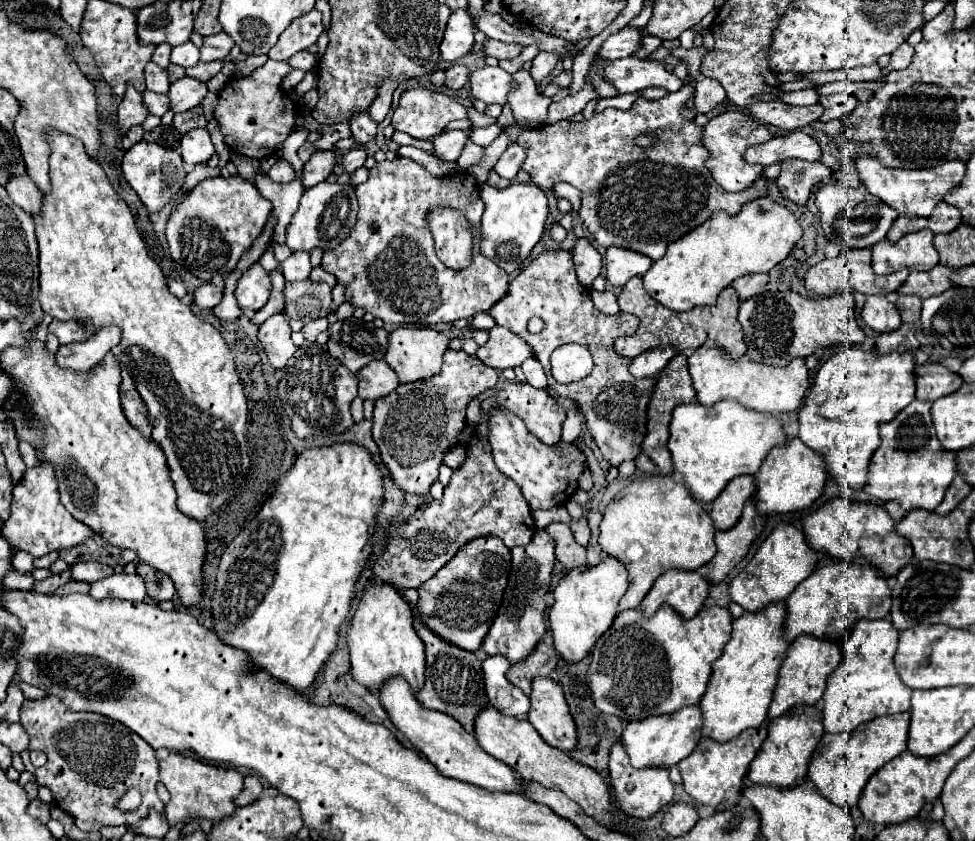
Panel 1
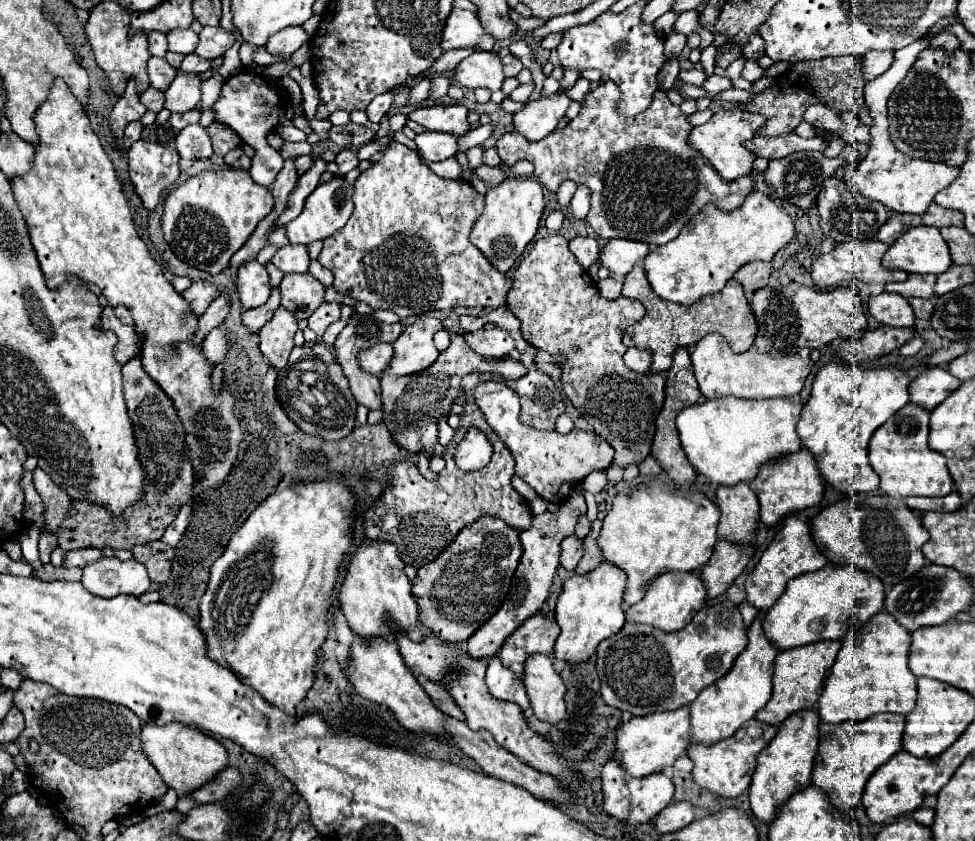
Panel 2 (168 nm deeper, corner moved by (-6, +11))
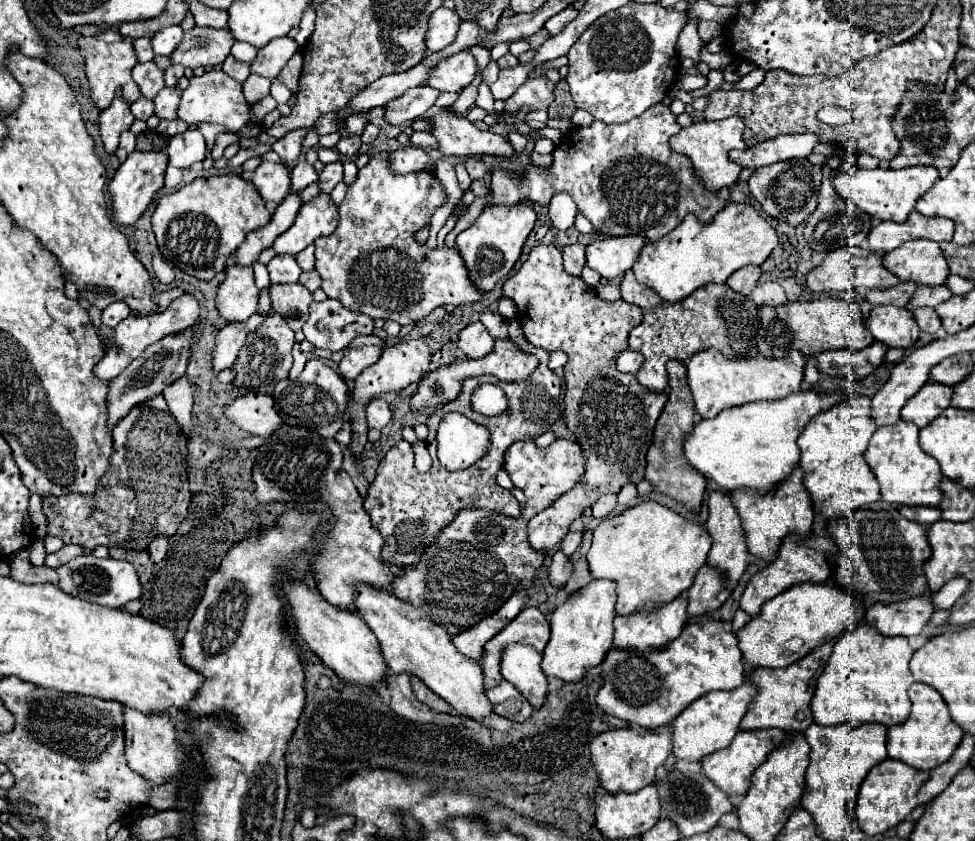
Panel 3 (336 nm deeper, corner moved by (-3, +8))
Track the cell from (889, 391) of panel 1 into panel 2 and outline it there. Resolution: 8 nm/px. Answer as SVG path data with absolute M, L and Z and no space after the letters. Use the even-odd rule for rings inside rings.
M828 363L828 365L824 365L824 367L818 371L818 375L816 375L816 379L814 379L814 387L812 387L810 401L804 405L802 417L800 417L800 421L798 421L798 435L800 435L800 439L802 439L802 445L814 453L816 467L818 467L818 473L822 475L822 479L824 479L828 485L832 485L836 491L842 491L842 493L868 493L868 491L876 491L876 489L878 489L878 475L874 473L874 469L872 469L870 463L868 463L868 441L870 441L872 433L874 433L880 425L884 425L896 411L900 411L900 409L908 403L908 383L910 383L910 381L906 381L906 371L904 371L904 369L898 369L898 367L882 367L882 369L864 369L864 371L860 371L858 367L852 367L852 365L846 365L846 363Z

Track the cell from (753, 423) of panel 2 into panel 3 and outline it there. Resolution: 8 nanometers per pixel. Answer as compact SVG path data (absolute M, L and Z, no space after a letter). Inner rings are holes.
M797 392L773 402L749 402L735 408L725 408L713 420L699 420L683 438L685 458L703 476L713 478L723 490L753 488L767 492L783 482L797 466L801 450L797 436L805 424L823 408L831 408L845 398L845 392L815 394Z

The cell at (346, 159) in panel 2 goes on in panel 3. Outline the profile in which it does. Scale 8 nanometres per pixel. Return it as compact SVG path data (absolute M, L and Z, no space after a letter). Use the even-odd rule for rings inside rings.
M341 162L327 164L319 174L319 188L321 192L331 192L341 180L343 180L343 164Z

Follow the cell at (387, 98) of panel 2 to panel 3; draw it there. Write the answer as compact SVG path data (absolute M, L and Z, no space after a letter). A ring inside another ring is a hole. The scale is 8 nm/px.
M353 112L351 116L347 116L345 120L345 132L341 136L349 136L349 134L363 134L369 118L367 118L369 112Z

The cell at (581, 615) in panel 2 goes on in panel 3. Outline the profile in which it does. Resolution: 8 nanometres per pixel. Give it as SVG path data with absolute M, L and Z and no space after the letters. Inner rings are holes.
M591 580L581 590L573 592L553 614L551 614L551 640L543 652L543 672L563 682L577 682L583 674L599 666L603 656L613 644L613 618L617 584L613 580Z

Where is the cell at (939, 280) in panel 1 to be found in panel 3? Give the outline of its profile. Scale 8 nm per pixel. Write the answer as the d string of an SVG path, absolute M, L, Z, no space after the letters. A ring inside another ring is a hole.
M901 282L895 288L887 288L887 290L869 290L865 300L871 304L893 304L893 306L907 306L913 292L915 292L917 284L911 282Z

